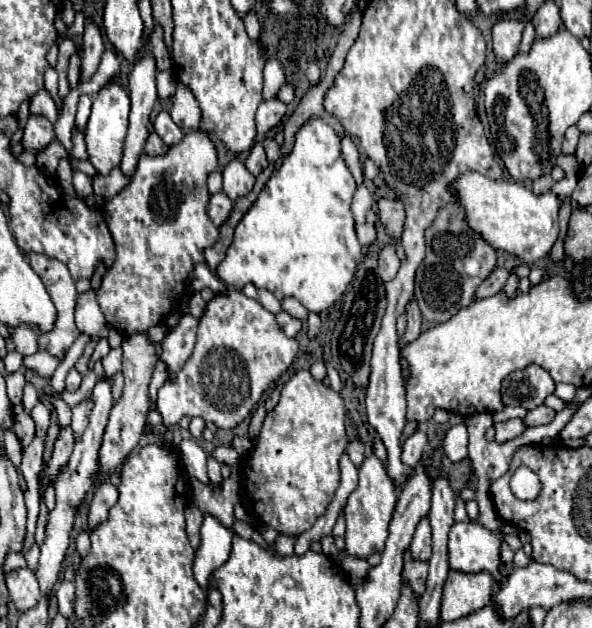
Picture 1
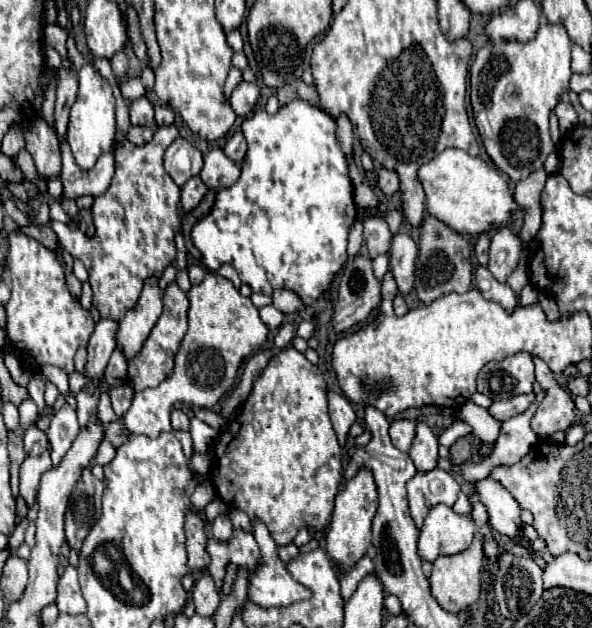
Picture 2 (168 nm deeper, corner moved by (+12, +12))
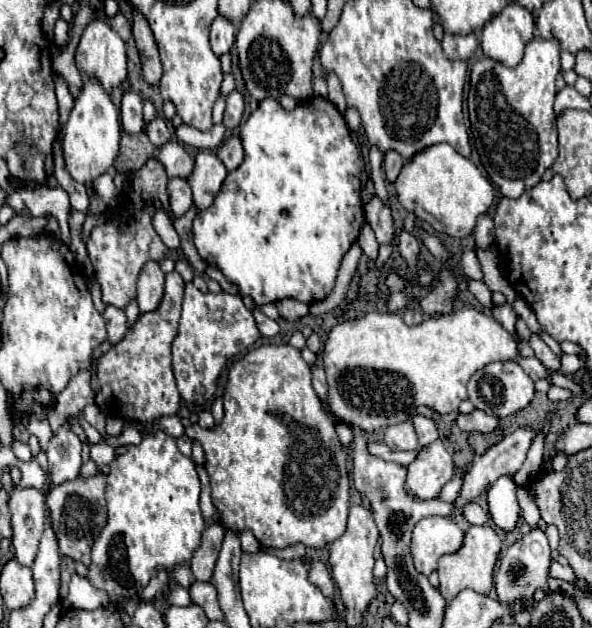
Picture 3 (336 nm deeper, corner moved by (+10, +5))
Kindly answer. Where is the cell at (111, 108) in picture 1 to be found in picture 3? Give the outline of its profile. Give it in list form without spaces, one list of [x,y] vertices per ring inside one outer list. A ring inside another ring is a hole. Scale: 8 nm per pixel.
[[[88,79],[82,87],[82,93],[74,101],[74,109],[68,117],[62,139],[62,155],[66,171],[74,181],[90,183],[92,179],[112,169],[112,163],[118,155],[118,143],[120,143],[118,109],[114,107],[106,91],[102,91],[102,87],[94,83],[94,79]]]

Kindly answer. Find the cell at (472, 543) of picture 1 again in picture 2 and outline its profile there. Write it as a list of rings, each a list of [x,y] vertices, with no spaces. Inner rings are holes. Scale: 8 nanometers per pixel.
[[[434,506],[420,530],[418,554],[422,560],[434,562],[438,556],[464,552],[476,536],[476,526],[470,516],[456,514],[450,506]]]

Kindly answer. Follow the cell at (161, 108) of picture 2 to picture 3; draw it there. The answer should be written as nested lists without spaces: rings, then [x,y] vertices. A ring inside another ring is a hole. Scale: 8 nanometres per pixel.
[[[156,117],[156,119],[148,125],[146,135],[148,135],[148,139],[150,139],[156,147],[160,147],[160,145],[168,143],[168,139],[170,139],[170,129],[168,129],[168,123],[166,123],[162,117]]]

